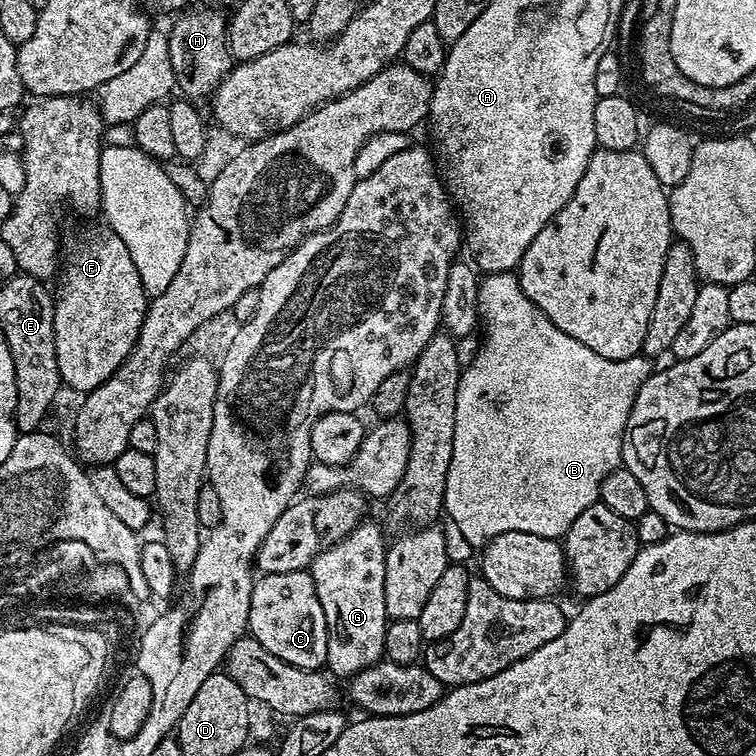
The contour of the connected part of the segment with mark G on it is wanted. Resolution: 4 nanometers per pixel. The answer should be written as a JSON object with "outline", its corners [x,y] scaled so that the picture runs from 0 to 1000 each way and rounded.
{"outline":[[[479,690],[458,712],[413,739],[413,769],[431,812],[431,884],[440,896],[464,897],[505,873],[515,828],[511,812],[511,713],[497,693]]]}

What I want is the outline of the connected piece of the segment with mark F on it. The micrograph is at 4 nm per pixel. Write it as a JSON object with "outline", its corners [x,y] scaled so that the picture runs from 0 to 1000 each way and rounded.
{"outline":[[[140,296],[134,299],[103,299],[90,303],[81,311],[81,345],[77,351],[74,364],[74,374],[77,373],[77,384],[73,382],[70,402],[71,413],[71,444],[73,444],[73,468],[77,475],[77,489],[79,501],[86,512],[93,511],[95,515],[106,519],[104,521],[115,521],[127,515],[138,504],[153,492],[156,484],[167,476],[173,468],[176,458],[180,456],[183,442],[187,439],[188,426],[192,421],[192,410],[196,407],[197,393],[187,376],[187,368],[183,357],[179,356],[177,344],[172,337],[172,331],[167,323],[157,315],[156,310],[151,310],[148,302]]]}

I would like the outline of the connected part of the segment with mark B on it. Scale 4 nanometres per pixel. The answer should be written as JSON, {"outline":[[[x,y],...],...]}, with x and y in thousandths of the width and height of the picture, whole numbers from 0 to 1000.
{"outline":[[[681,358],[675,360],[648,360],[635,370],[635,388],[632,389],[634,422],[638,425],[638,439],[640,434],[640,456],[630,466],[630,472],[624,478],[618,478],[616,485],[608,493],[608,504],[606,505],[606,521],[603,522],[603,541],[601,542],[601,601],[595,611],[595,622],[590,627],[590,653],[587,655],[587,676],[586,681],[591,687],[606,696],[611,701],[612,710],[626,722],[639,722],[649,717],[653,712],[659,712],[659,706],[675,706],[676,704],[689,704],[690,706],[712,706],[717,712],[728,712],[729,714],[741,714],[751,705],[754,696],[759,690],[759,685],[765,685],[765,680],[770,680],[770,675],[775,675],[775,669],[790,665],[794,660],[794,639],[796,632],[802,632],[802,627],[807,627],[812,620],[821,618],[823,614],[823,585],[825,583],[825,570],[828,569],[828,558],[833,553],[833,542],[839,537],[839,526],[844,526],[844,516],[849,511],[849,505],[856,497],[861,497],[865,491],[864,478],[858,472],[848,468],[845,471],[835,471],[827,476],[808,476],[807,474],[796,474],[796,468],[786,468],[786,463],[780,463],[780,458],[770,458],[770,452],[754,447],[754,442],[743,442],[743,437],[738,437],[738,431],[733,431],[733,426],[728,426],[728,421],[722,421],[722,415],[717,415],[717,410],[712,410],[712,405],[706,405],[706,399],[701,399],[701,394],[696,394],[696,389],[688,377],[687,364]]]}

